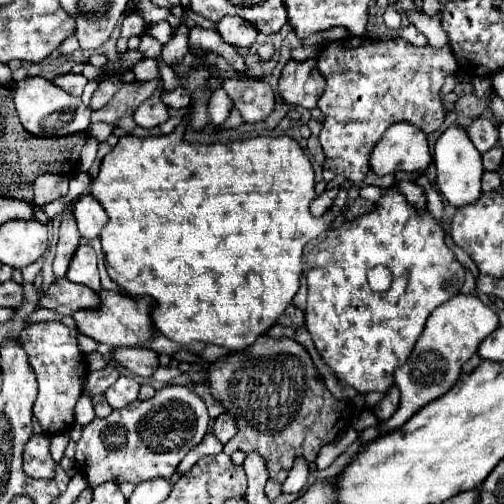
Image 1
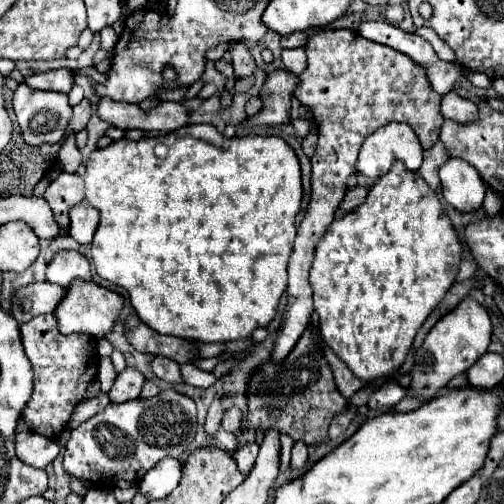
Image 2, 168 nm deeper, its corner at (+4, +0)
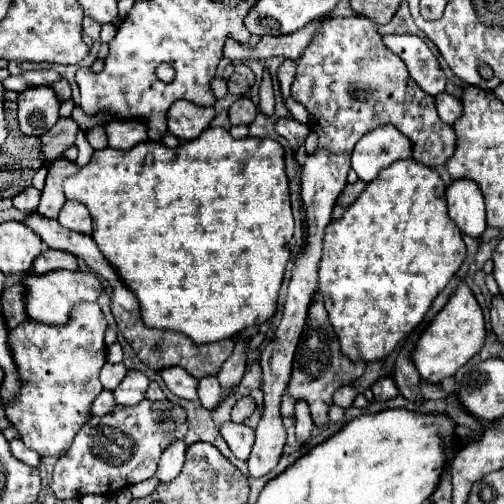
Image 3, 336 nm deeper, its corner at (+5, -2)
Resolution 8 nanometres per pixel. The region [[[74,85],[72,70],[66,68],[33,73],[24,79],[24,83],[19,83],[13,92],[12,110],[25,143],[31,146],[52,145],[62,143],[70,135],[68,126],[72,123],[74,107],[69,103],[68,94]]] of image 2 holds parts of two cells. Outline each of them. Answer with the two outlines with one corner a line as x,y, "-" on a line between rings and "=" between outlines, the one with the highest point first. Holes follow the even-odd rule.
66,68
55,69
44,73
33,73
24,79
24,83
31,88
43,91
70,94
75,85
72,70
=
19,83
13,92
12,100
12,110
25,143
31,146
52,145
62,143
70,135
68,126
72,123
74,107
69,103
68,94
36,90
25,83

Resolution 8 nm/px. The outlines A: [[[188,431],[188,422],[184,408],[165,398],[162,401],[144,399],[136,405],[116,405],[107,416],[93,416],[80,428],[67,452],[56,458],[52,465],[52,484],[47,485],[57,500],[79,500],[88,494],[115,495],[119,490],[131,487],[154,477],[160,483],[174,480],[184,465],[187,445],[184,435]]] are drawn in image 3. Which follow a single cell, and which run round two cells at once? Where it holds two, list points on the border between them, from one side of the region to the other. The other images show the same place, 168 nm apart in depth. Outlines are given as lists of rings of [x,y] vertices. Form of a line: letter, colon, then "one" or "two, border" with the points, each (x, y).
A: two, border (183, 439), (174, 439), (161, 452), (155, 474)

